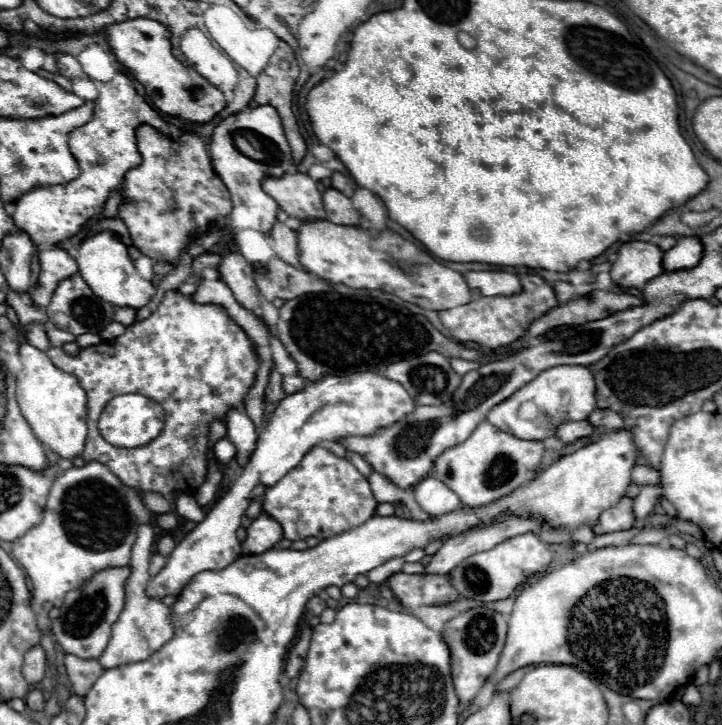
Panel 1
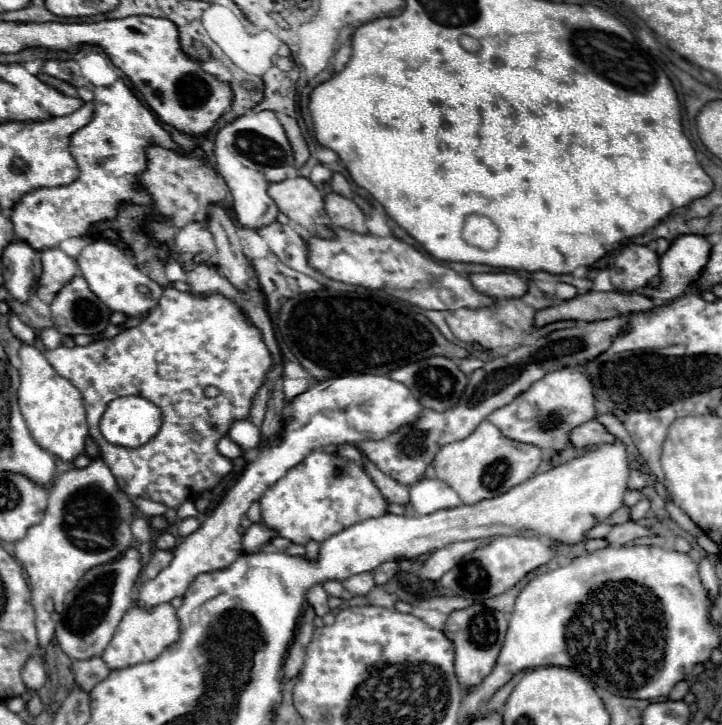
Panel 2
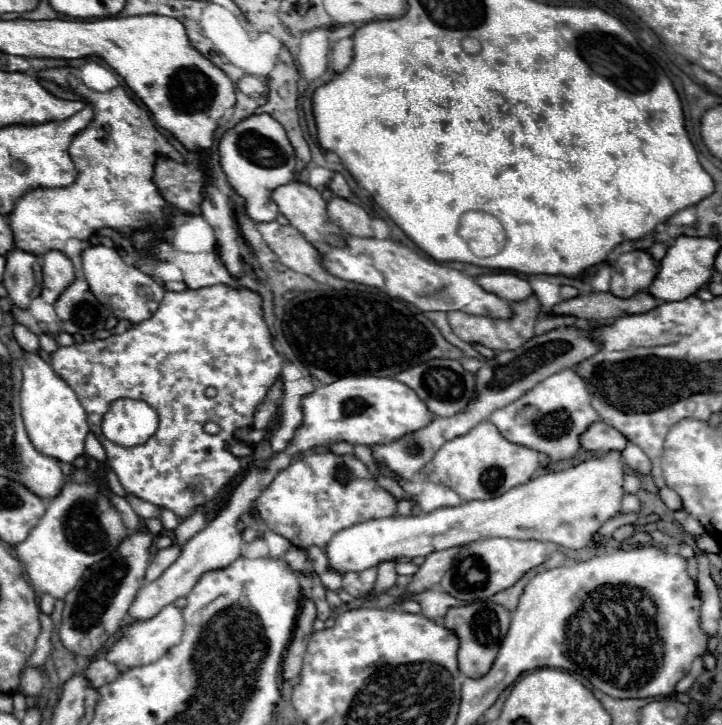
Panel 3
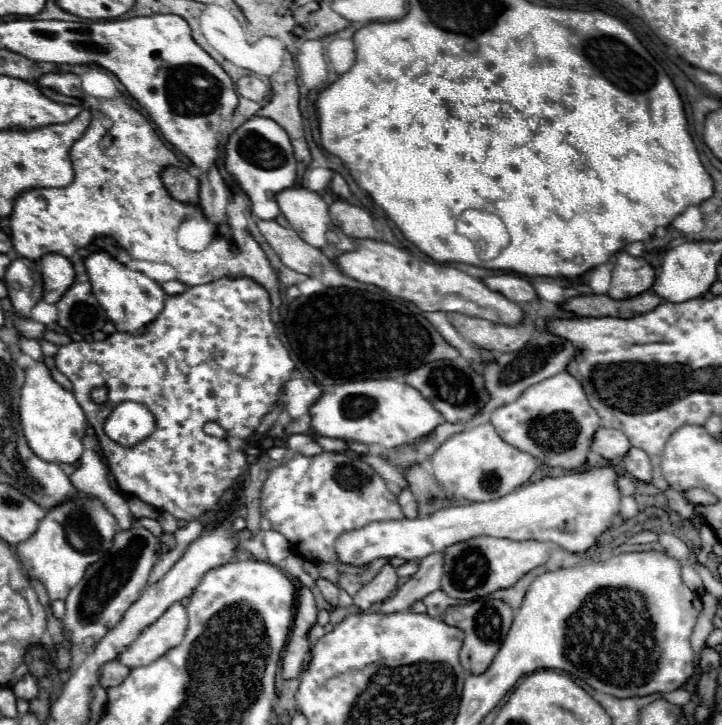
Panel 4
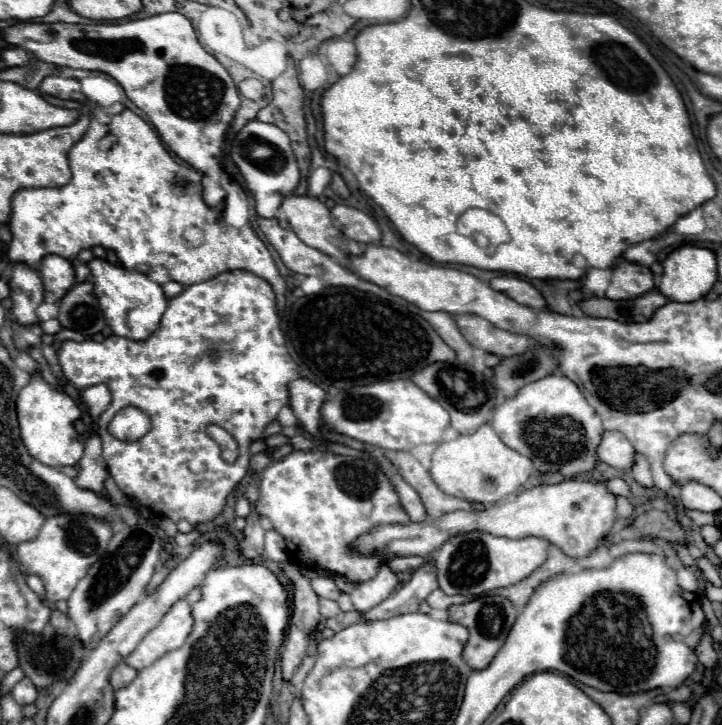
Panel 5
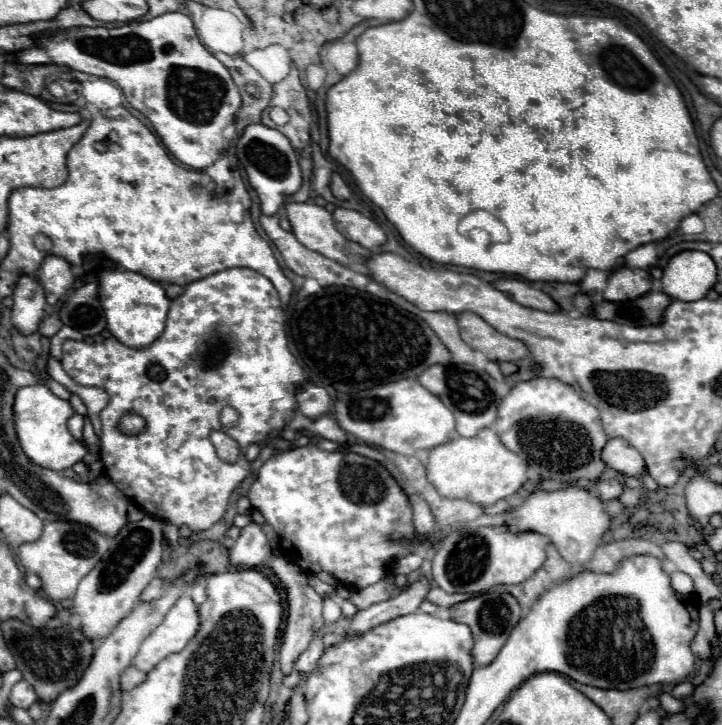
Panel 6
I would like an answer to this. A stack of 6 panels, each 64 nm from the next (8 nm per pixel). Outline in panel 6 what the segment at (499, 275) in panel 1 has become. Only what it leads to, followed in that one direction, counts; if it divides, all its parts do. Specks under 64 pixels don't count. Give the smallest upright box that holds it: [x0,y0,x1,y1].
[494,278,558,312]

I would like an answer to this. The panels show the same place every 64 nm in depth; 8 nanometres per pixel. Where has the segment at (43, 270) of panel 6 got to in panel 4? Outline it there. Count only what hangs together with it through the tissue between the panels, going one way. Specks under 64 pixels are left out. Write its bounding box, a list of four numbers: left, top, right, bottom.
[38,254,76,304]

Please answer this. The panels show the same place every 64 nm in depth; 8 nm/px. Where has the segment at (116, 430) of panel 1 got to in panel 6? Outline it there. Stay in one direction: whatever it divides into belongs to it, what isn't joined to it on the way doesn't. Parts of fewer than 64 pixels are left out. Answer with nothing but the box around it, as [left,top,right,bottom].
[120,414,144,434]

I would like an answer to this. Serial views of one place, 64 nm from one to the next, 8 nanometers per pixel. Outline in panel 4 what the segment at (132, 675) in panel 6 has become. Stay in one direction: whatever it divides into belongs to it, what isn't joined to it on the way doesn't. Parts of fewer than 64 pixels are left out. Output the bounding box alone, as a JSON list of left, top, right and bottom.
[100,660,130,688]

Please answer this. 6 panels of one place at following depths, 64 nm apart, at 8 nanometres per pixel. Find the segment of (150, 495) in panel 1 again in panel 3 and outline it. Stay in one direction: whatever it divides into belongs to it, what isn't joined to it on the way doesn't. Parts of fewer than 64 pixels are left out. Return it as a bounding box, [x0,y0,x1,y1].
[126,494,162,520]

